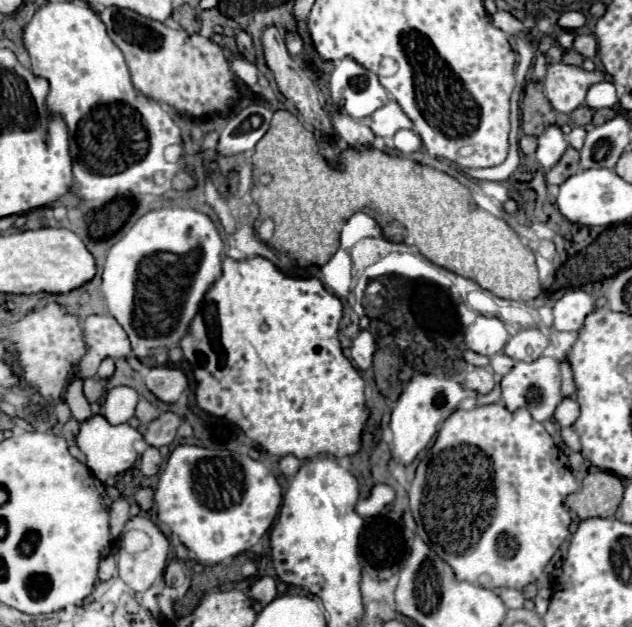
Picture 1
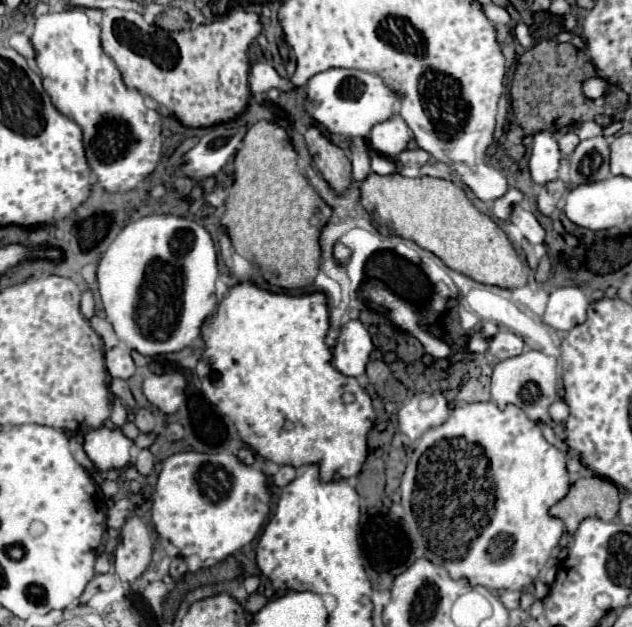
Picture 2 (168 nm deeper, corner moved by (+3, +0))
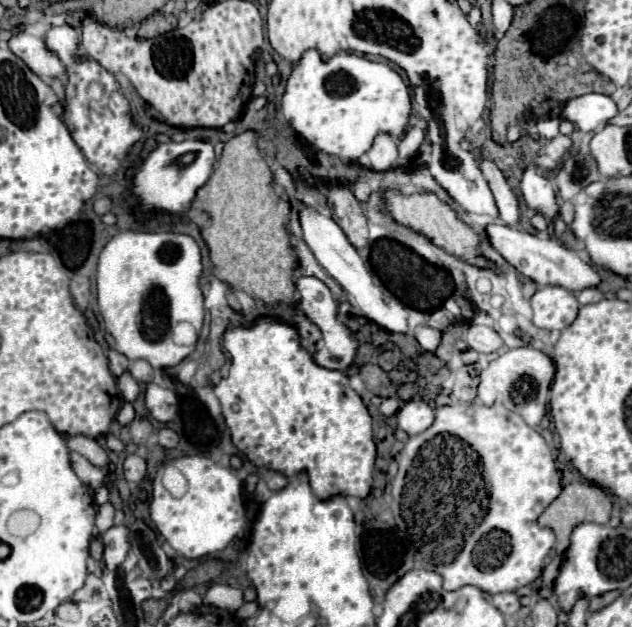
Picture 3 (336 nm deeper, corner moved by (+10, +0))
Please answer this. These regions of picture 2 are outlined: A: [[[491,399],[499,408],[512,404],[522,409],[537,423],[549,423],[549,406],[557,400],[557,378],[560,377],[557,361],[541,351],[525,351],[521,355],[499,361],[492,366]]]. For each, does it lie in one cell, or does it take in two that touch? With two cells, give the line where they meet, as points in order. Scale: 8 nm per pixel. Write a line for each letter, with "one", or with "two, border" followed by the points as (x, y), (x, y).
A: one

